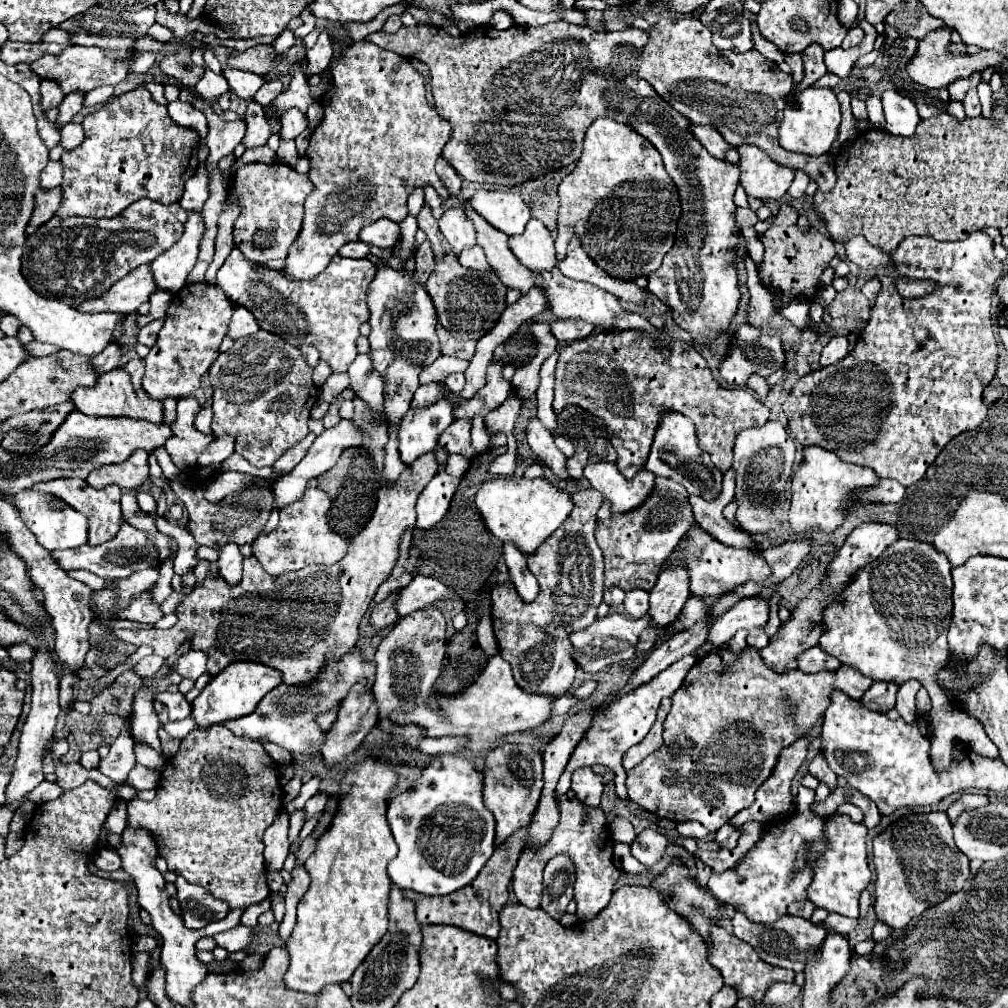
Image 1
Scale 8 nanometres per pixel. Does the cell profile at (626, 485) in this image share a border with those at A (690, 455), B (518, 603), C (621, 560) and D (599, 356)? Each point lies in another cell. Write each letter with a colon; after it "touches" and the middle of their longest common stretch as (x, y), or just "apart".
A: touches (650, 471)
B: touches (600, 492)
C: touches (634, 506)
D: touches (624, 474)

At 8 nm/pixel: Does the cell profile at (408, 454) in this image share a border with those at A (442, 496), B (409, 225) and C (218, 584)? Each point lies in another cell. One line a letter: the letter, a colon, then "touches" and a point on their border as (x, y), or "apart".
A: apart
B: touches (398, 440)
C: touches (420, 456)

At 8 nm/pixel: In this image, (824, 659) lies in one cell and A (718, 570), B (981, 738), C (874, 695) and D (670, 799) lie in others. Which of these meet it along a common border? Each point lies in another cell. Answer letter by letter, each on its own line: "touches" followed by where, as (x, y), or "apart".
A: apart
B: touches (829, 654)
C: apart
D: touches (818, 671)

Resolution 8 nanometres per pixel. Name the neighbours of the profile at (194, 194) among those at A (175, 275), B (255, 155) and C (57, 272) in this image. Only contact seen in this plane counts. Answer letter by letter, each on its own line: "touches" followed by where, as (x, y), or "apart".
A: touches (194, 209)
B: apart
C: touches (181, 206)

